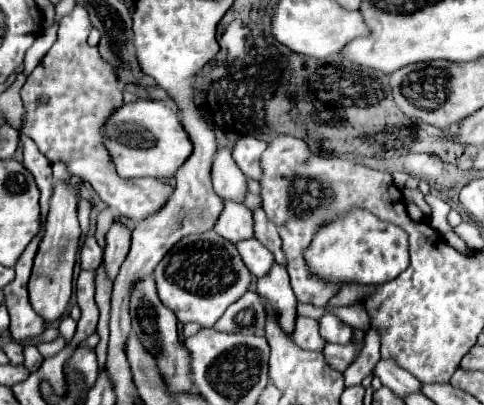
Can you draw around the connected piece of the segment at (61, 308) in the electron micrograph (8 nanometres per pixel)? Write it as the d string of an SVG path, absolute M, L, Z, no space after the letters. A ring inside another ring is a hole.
M72 177L68 183L56 183L50 199L46 231L34 259L34 269L30 277L30 303L44 321L58 321L64 315L72 295L72 267L76 263L80 241L80 225L76 217L76 185L78 177Z

